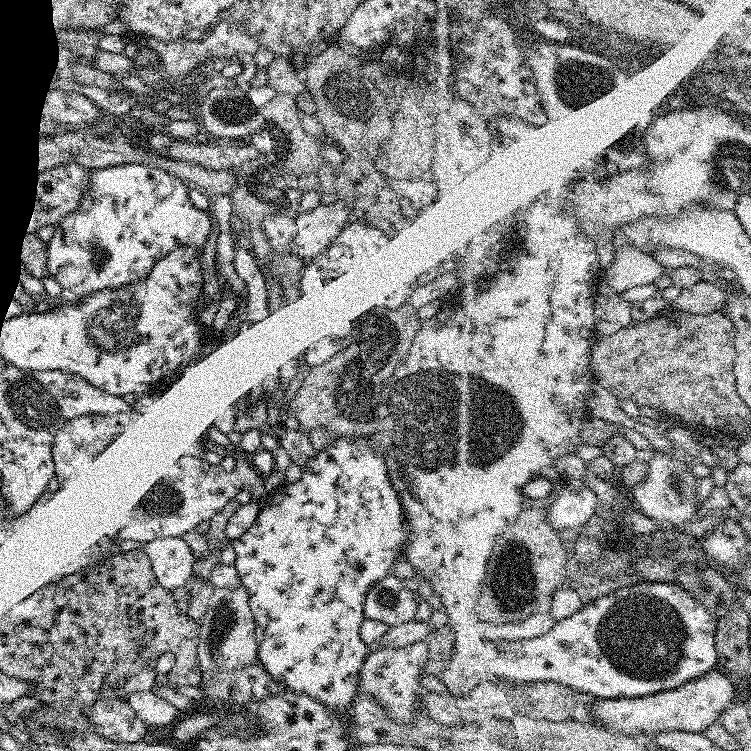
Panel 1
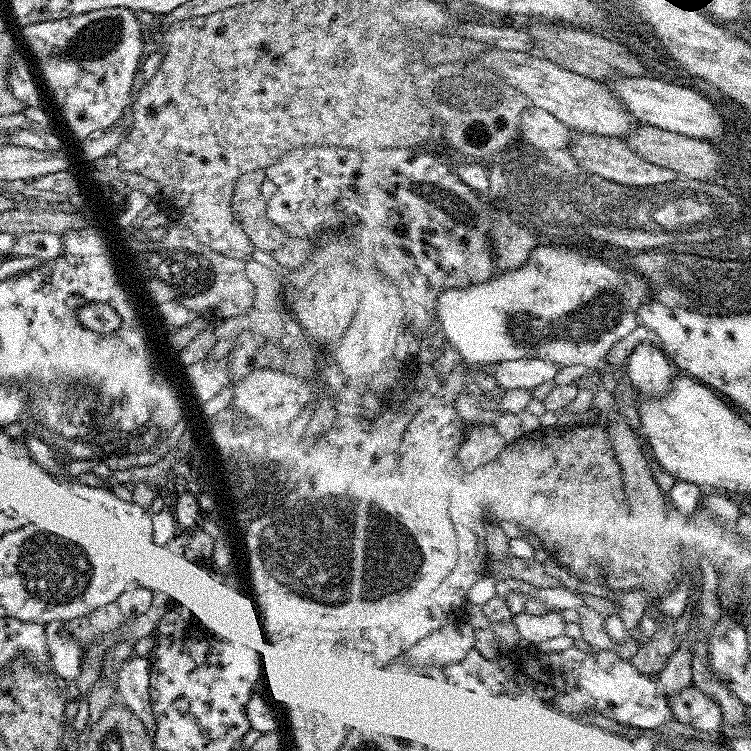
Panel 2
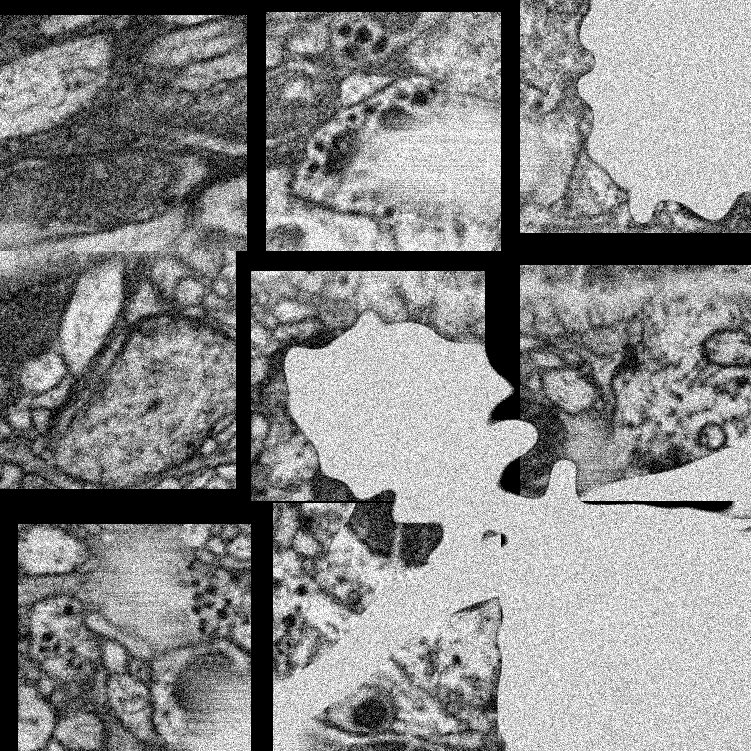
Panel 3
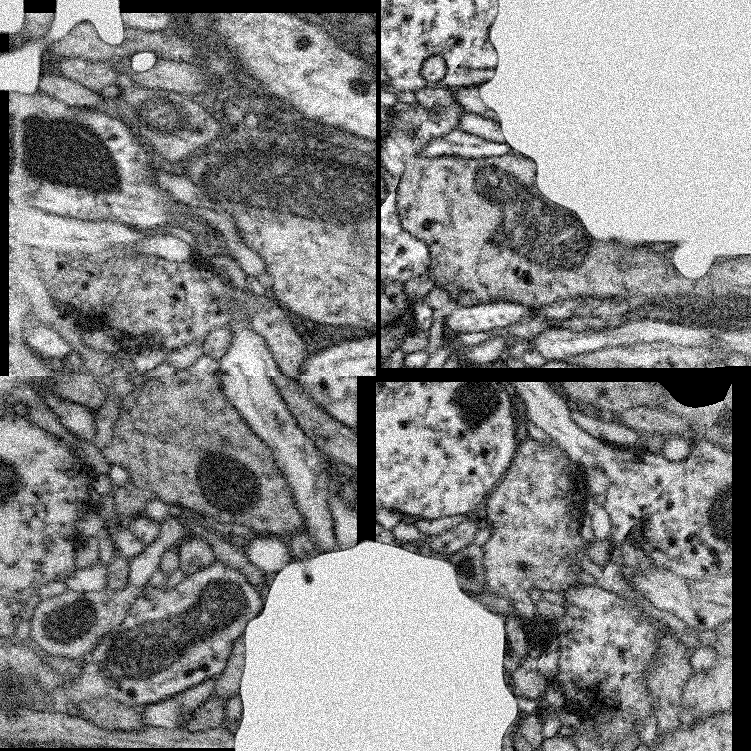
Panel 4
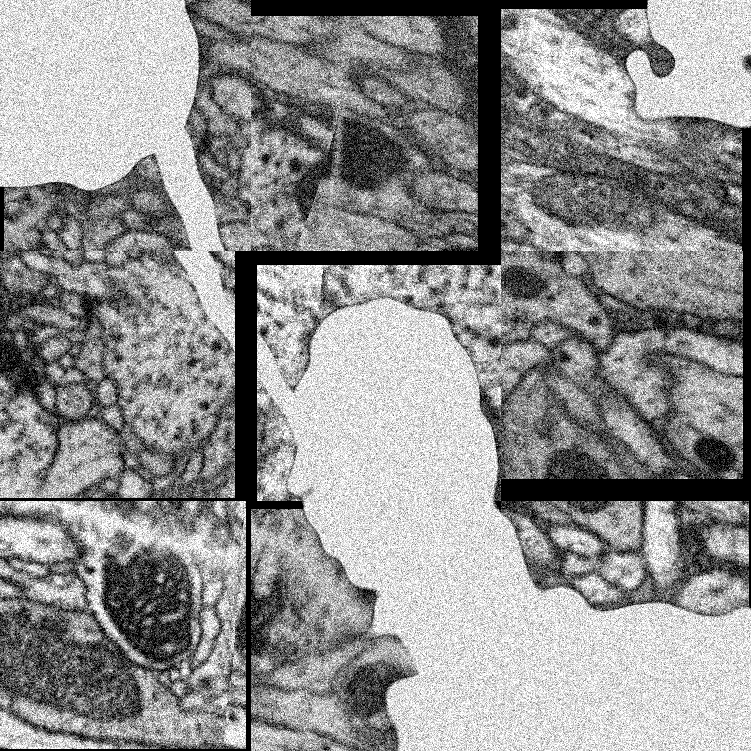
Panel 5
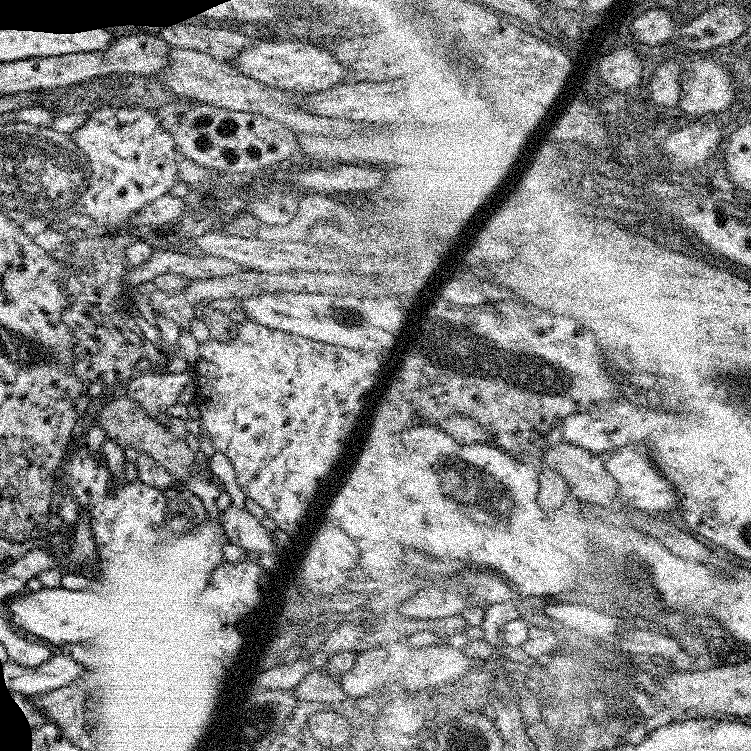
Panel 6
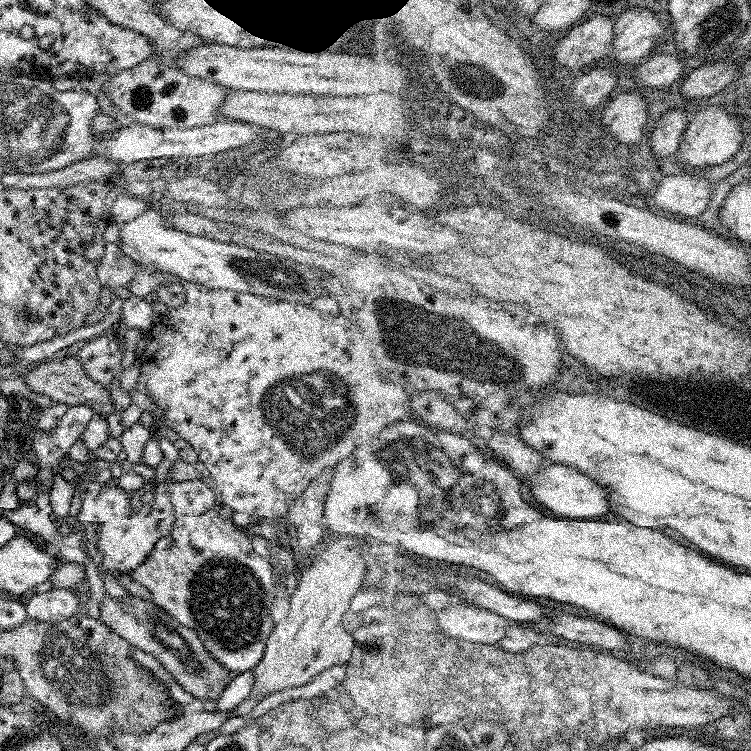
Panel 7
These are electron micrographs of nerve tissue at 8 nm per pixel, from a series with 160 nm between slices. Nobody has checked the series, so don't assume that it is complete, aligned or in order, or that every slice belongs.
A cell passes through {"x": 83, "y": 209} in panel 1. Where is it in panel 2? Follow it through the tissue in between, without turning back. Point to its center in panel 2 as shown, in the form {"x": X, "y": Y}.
{"x": 33, "y": 311}

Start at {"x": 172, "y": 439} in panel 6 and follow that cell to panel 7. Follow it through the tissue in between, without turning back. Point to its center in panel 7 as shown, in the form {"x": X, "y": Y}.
{"x": 66, "y": 383}

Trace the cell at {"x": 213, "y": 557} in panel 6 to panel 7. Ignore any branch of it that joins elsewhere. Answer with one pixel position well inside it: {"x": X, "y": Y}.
{"x": 126, "y": 536}

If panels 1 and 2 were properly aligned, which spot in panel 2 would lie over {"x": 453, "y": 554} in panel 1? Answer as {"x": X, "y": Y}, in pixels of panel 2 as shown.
{"x": 316, "y": 722}

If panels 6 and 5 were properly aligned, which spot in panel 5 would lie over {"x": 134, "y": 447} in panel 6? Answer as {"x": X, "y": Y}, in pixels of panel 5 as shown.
{"x": 17, "y": 373}

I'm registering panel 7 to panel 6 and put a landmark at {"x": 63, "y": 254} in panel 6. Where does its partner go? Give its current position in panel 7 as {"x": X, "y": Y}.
{"x": 34, "y": 206}

